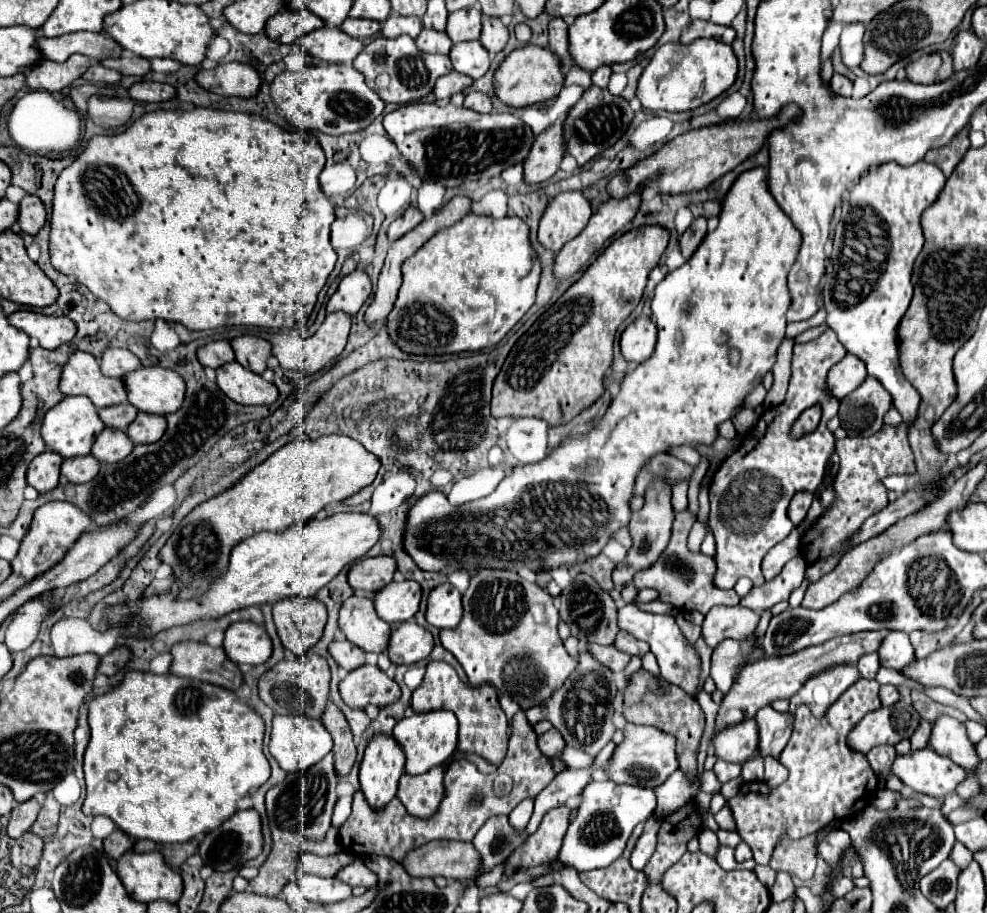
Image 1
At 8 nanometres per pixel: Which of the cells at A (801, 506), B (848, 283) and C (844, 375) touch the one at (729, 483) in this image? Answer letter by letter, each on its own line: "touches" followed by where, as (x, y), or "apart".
A: touches (789, 503)
B: touches (838, 339)
C: touches (831, 367)

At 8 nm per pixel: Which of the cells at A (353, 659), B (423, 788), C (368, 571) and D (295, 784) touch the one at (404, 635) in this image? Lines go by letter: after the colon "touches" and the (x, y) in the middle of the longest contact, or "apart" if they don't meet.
A: apart
B: apart
C: apart
D: apart

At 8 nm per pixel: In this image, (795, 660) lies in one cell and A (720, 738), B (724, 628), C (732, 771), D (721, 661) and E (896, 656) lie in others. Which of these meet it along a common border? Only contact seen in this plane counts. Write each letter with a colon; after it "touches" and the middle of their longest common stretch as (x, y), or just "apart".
A: touches (735, 724)
B: apart
C: apart
D: touches (755, 661)
E: touches (882, 640)

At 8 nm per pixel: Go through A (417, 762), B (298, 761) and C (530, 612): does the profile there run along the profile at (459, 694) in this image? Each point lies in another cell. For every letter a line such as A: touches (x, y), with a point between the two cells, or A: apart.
A: touches (451, 712)
B: apart
C: touches (486, 683)

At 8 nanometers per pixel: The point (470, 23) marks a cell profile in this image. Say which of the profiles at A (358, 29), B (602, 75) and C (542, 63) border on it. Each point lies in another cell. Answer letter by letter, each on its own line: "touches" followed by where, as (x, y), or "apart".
A: apart
B: apart
C: apart

